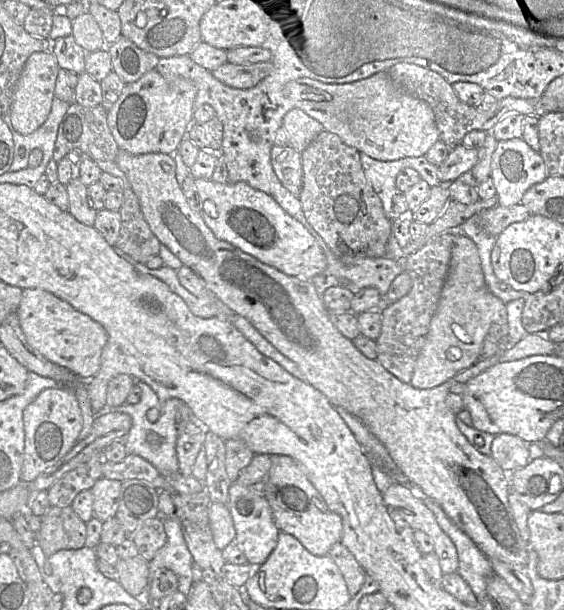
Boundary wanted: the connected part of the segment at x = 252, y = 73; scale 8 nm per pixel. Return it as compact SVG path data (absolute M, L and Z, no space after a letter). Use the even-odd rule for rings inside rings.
M272 61L249 65L225 63L211 73L225 85L236 89L249 89L270 75Z

